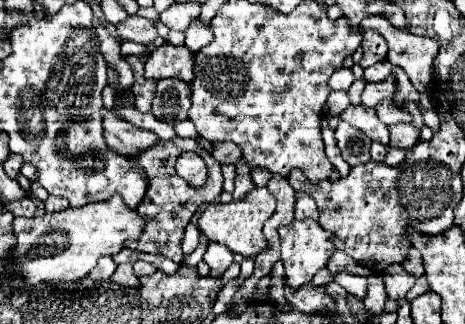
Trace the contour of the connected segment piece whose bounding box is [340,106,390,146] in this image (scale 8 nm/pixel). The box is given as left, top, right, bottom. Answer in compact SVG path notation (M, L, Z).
M348 106L342 114L340 114L342 120L350 122L354 128L362 130L370 140L376 140L384 146L388 146L390 142L390 134L388 134L388 128L378 120L376 112L372 108L354 108L354 106Z

